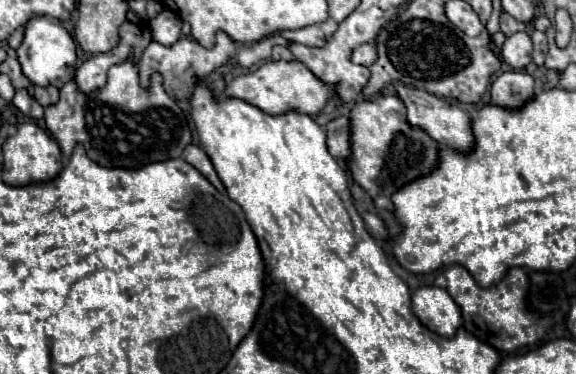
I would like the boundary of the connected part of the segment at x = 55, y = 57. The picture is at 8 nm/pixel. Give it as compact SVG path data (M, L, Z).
M36 16L24 26L24 40L16 50L24 76L36 86L64 86L76 72L76 44L72 36L62 28L58 20L48 16Z

